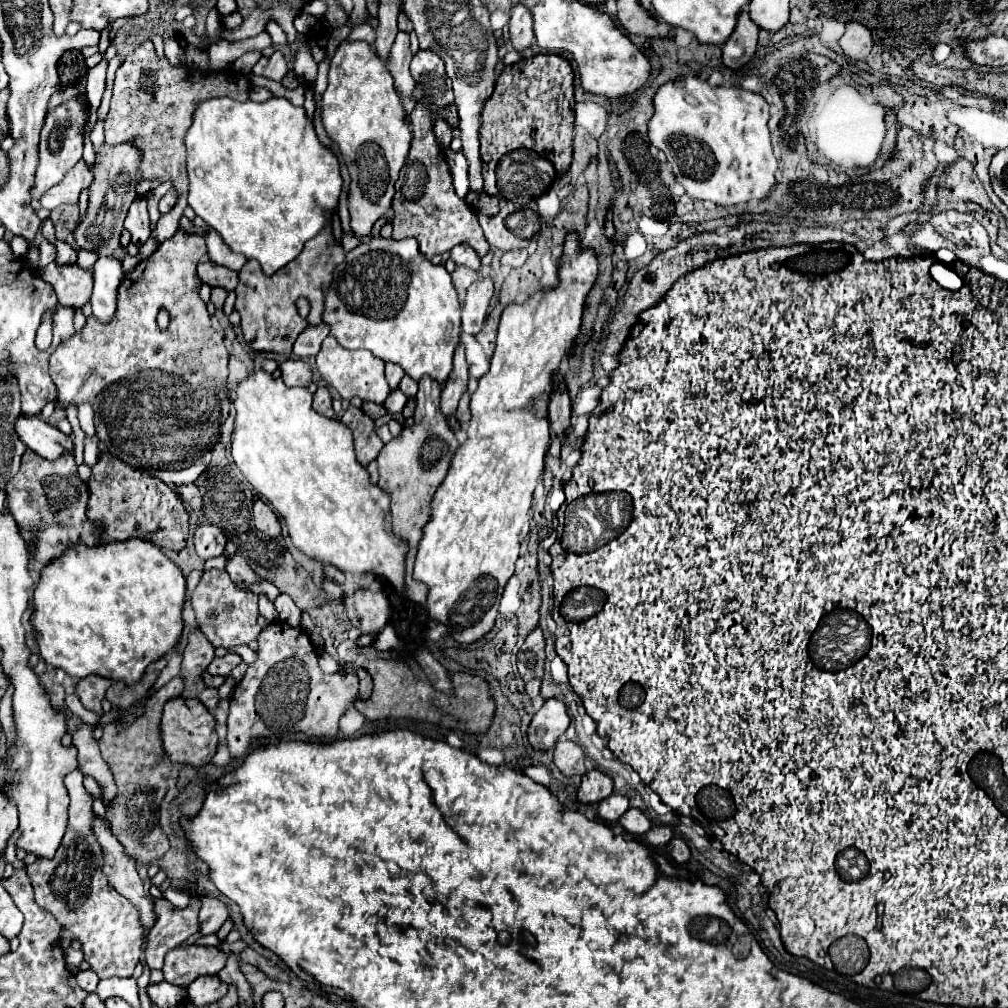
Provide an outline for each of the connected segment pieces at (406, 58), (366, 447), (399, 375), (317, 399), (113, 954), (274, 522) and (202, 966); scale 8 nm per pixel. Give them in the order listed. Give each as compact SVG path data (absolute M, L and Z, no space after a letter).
M399 31L397 39L393 43L389 61L387 61L387 69L395 79L395 85L399 89L399 95L409 97L409 93L413 91L413 77L409 73L409 63L411 63L411 51L409 51L409 35Z
M347 407L347 411L341 415L341 421L353 431L357 461L367 465L381 451L381 437L377 435L375 421L357 407Z
M385 363L385 377L392 390L397 388L404 376L405 372L399 365L395 365L395 363Z
M319 387L313 395L313 409L319 413L319 415L325 415L325 417L337 417L333 407L331 407L331 395L327 391L327 387Z
M75 769L73 773L69 773L65 777L65 785L69 789L69 797L71 797L71 805L69 805L69 825L67 825L67 833L61 841L61 847L57 849L57 855L53 859L37 859L33 865L27 865L27 875L33 883L35 889L35 901L39 907L47 909L53 913L53 917L67 927L73 937L77 937L81 941L81 949L85 953L85 961L91 965L91 969L101 977L131 977L135 965L139 963L141 957L141 949L143 949L143 923L141 923L141 915L137 911L137 907L127 901L121 893L117 893L107 877L101 871L101 847L93 835L91 829L91 795L85 791L83 787L83 773L79 769Z
M261 499L255 501L255 505L253 505L253 521L255 521L255 527L269 537L277 537L281 533L281 525L279 525L277 515Z
M185 945L171 949L165 955L165 981L181 987L189 987L199 975L215 975L223 969L227 953L217 947Z

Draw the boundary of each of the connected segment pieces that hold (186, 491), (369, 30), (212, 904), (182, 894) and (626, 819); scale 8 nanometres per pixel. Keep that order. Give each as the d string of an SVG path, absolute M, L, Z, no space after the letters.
M195 485L181 487L177 493L179 493L179 497L181 497L181 501L183 501L183 505L185 505L185 507L193 509L195 513L199 513L199 509L201 509L201 493L197 491L197 487L195 487Z
M357 25L357 27L353 27L349 39L365 39L365 41L369 41L373 45L373 33L375 33L373 27L369 27L369 25Z
M201 895L201 913L199 913L199 923L201 923L201 933L203 935L211 935L211 933L217 933L219 927L223 925L223 921L229 917L229 911L227 911L227 905L217 899L217 897L211 897L211 895Z
M169 887L169 889L163 893L163 897L169 899L175 907L185 907L185 905L189 903L189 899L191 899L191 895L189 895L187 891L183 891L183 889L175 889L175 887Z
M629 809L625 815L619 819L619 823L633 835L645 835L651 829L649 819L643 815L641 809Z

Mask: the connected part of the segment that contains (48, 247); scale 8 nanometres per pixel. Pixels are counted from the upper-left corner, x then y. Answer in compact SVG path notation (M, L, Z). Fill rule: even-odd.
M41 241L39 243L39 255L41 255L41 259L39 259L39 267L45 267L45 265L49 265L53 259L55 259L55 247L53 247L53 243L49 243L49 241Z

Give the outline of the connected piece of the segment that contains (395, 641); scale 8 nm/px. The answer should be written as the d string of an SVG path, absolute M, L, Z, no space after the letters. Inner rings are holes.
M387 625L387 627L383 629L383 633L376 638L372 645L377 647L377 650L388 651L399 646L400 641L395 631L393 631L393 627Z

